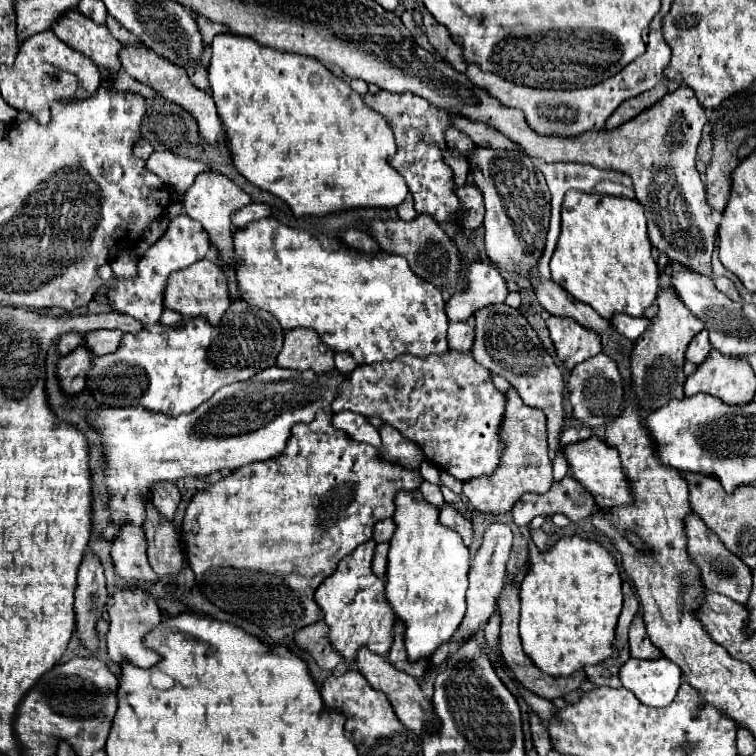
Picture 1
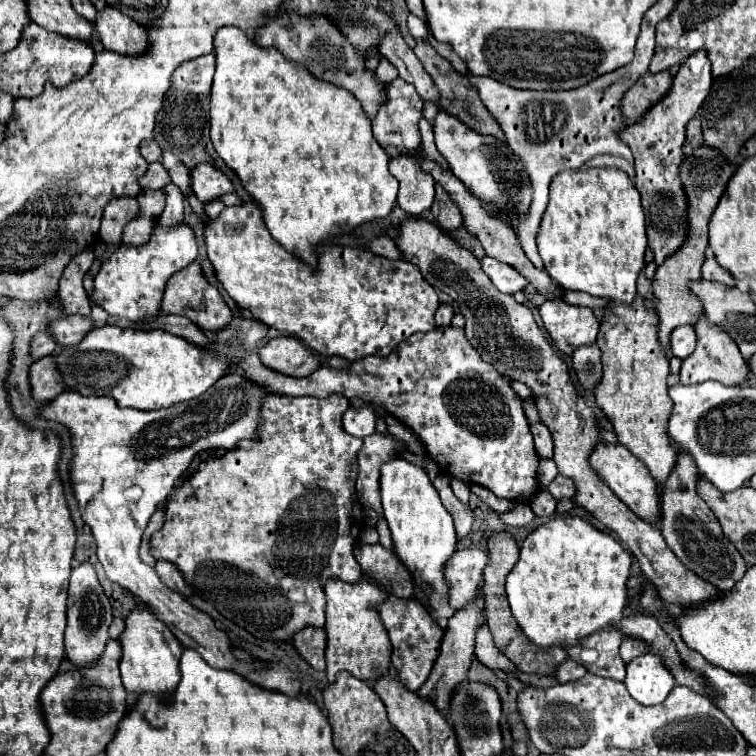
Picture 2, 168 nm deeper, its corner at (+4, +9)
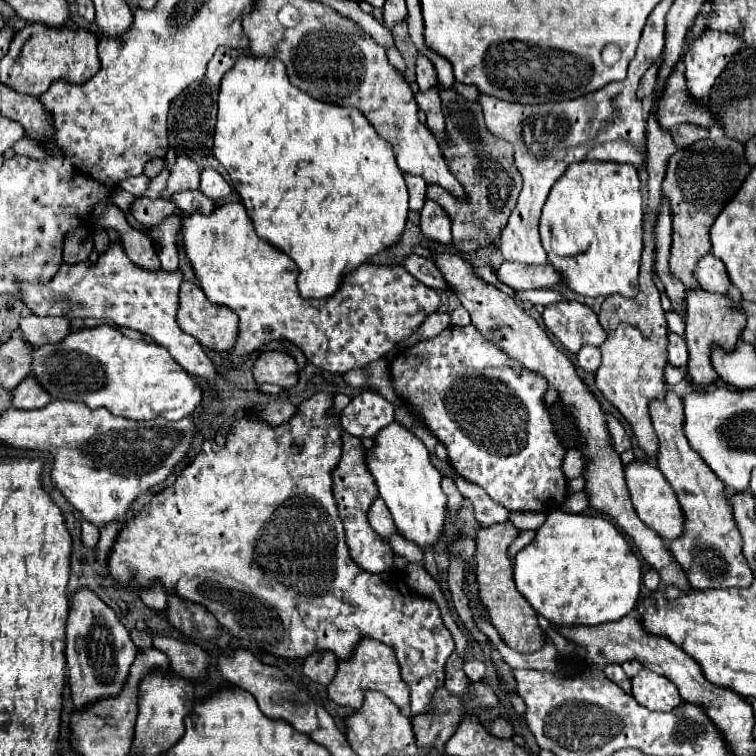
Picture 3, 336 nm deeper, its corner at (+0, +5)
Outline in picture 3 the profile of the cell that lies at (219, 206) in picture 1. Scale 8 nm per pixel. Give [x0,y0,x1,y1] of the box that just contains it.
[200,169,232,201]

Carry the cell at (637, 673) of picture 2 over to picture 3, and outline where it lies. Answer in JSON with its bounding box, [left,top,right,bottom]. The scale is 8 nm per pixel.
[632,669,682,711]

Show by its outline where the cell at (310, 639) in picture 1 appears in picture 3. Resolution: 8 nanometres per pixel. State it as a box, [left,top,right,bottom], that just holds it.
[304,651,338,685]

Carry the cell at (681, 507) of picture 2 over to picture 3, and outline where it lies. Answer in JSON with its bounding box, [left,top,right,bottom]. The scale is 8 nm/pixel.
[650,391,754,589]

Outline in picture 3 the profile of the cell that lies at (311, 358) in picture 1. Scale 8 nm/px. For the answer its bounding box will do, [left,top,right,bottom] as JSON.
[252,351,298,389]

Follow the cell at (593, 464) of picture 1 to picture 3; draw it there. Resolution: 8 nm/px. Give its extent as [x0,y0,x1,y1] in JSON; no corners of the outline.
[626,461,684,541]

